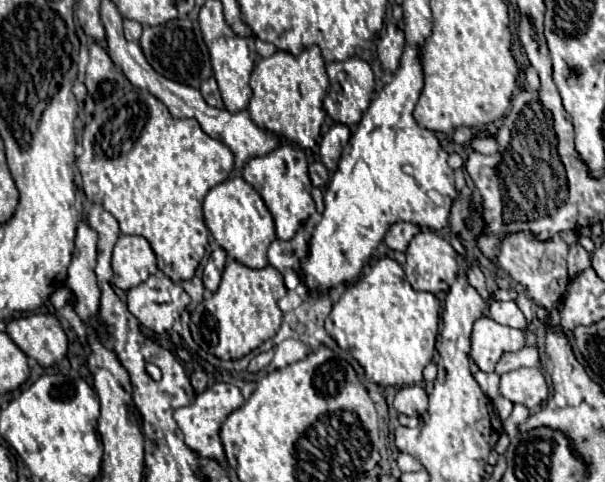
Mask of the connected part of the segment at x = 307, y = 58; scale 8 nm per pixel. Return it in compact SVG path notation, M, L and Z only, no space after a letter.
M314 45L300 55L278 51L268 59L260 59L250 77L252 99L248 105L250 117L258 127L282 135L288 143L300 149L312 149L320 141L320 129L326 117L322 99L328 89L328 77L320 49Z

